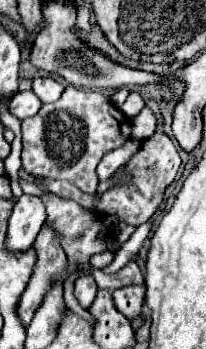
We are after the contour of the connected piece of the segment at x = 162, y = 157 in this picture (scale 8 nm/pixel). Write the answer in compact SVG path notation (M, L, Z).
M154 133L150 139L146 139L142 143L140 151L120 171L124 171L124 169L132 175L130 183L114 187L114 189L110 189L110 191L106 191L102 195L82 193L78 187L70 185L68 181L38 179L38 183L42 185L42 189L46 189L50 193L56 193L56 195L66 197L66 199L74 199L82 207L98 209L104 215L118 215L120 221L138 227L138 225L146 223L156 213L156 209L162 205L162 201L164 201L164 189L174 181L174 177L176 177L176 173L180 169L180 157L178 157L178 151L176 151L172 139L166 133Z

